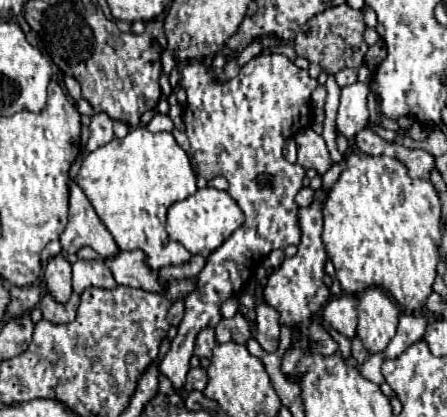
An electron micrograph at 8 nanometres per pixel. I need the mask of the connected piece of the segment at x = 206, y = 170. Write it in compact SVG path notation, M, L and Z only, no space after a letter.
M261 53L253 57L235 79L217 85L211 75L209 75L209 61L191 61L183 67L181 71L181 87L187 91L187 105L183 109L183 121L185 121L185 131L191 143L191 155L195 157L197 163L197 173L205 177L207 181L223 175L229 181L229 195L239 203L241 211L245 213L243 225L219 247L215 249L207 261L205 267L199 271L195 277L195 289L183 297L185 303L185 317L179 325L179 331L175 339L171 341L171 349L161 361L161 373L165 373L175 387L183 387L185 375L189 371L189 359L193 357L193 345L195 337L201 329L217 325L221 321L221 305L237 297L243 289L243 283L249 277L249 271L253 265L269 253L269 249L285 249L287 245L297 245L299 243L299 223L297 223L297 205L295 205L295 195L303 187L303 177L305 169L299 163L289 163L283 157L283 145L285 141L293 135L303 131L305 127L311 125L311 93L317 87L317 79L309 77L305 69L299 69L295 63L291 63L287 57L277 55L277 53Z

